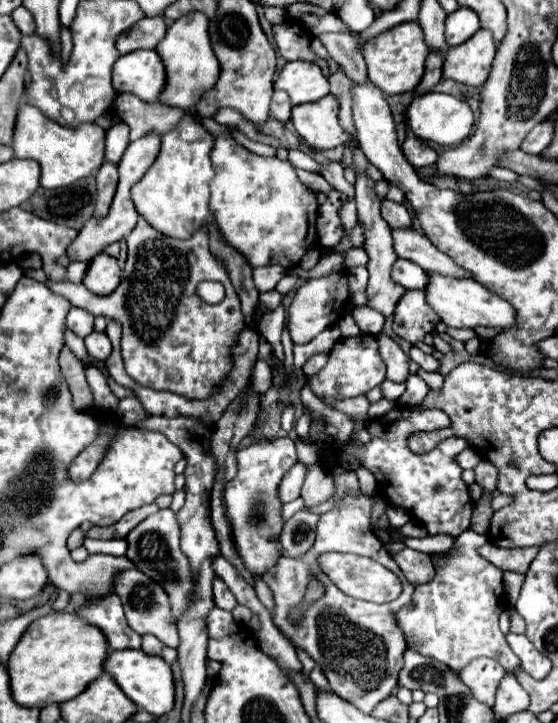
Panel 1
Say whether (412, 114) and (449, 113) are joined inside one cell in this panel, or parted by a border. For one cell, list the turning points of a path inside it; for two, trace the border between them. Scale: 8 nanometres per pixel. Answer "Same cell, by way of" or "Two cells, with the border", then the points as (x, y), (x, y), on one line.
Same cell, by way of (430, 118)

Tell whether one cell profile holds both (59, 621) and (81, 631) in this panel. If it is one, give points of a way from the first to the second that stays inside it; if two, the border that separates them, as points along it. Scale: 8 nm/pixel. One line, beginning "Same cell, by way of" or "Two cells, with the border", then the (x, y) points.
Same cell, by way of (70, 627)

